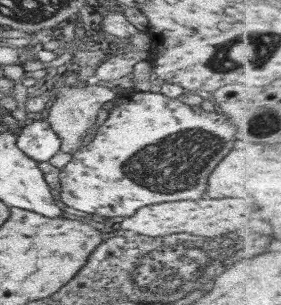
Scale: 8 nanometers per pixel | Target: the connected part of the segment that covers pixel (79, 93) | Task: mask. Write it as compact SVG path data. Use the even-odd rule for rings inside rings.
M68 68L62 72L64 78L57 80L57 84L55 84L55 100L50 102L46 111L48 115L45 117L51 130L59 137L59 150L67 152L67 154L73 154L77 148L85 146L81 140L93 132L97 111L104 102L115 98L114 90L96 85L95 80L86 82L75 80L74 73L75 70Z

